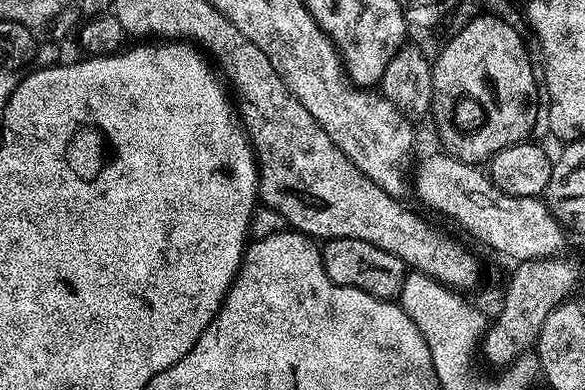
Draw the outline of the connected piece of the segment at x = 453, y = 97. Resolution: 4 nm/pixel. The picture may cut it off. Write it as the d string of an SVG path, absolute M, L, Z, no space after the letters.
M478 16L468 22L467 25L456 36L450 37L439 49L439 57L433 61L431 65L431 73L433 74L433 98L429 101L431 108L431 116L435 119L435 128L439 131L439 140L443 143L442 151L448 156L454 156L456 160L464 160L466 164L474 164L476 166L490 161L491 157L496 156L501 150L505 150L514 144L524 143L528 139L527 136L535 128L535 119L540 119L541 104L539 108L539 96L541 100L541 88L537 83L537 72L531 69L531 60L527 57L528 45L525 43L524 37L517 34L517 30L513 30L513 26L506 24L499 16Z

